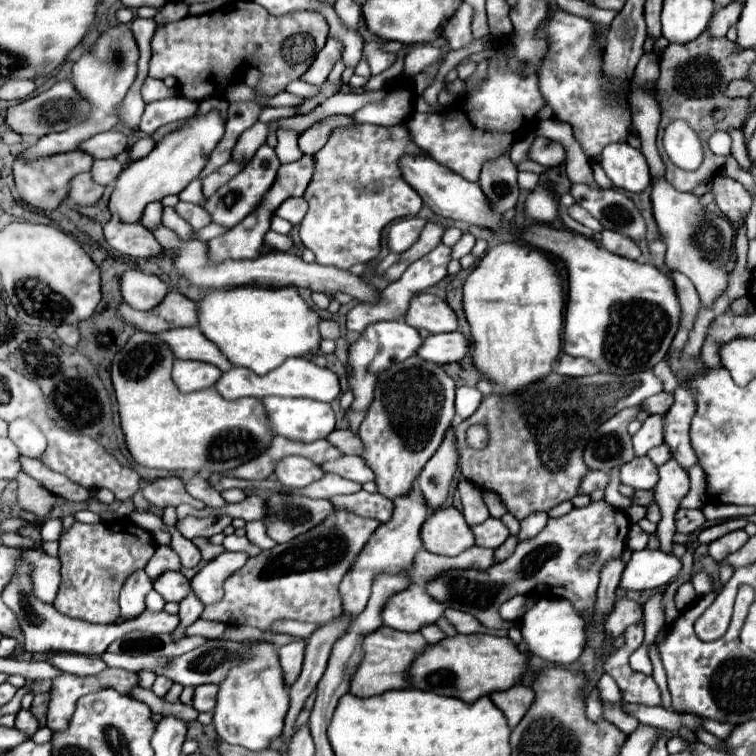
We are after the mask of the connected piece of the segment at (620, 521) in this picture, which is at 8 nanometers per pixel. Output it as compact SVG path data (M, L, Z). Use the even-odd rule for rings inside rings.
M592 501L588 507L576 511L572 509L570 513L558 519L548 519L548 525L534 539L518 543L516 551L506 561L486 571L476 571L476 569L448 571L442 577L434 579L432 583L426 583L424 587L438 601L448 603L452 609L472 613L482 625L490 629L512 627L512 623L500 619L498 607L506 599L512 599L514 595L528 595L538 591L562 593L562 599L570 599L574 609L578 613L584 613L596 601L600 569L604 567L604 563L608 563L608 559L616 559L622 555L626 547L628 531L630 531L630 521L626 519L624 511L614 509L606 501ZM590 551L598 553L598 561L588 571L580 571L576 567L578 557Z

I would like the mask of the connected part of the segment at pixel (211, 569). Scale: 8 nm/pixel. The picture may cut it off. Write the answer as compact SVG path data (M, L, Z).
M224 551L214 561L208 561L192 579L192 591L202 601L204 607L218 603L224 597L222 583L238 571L248 559L248 553L230 553Z

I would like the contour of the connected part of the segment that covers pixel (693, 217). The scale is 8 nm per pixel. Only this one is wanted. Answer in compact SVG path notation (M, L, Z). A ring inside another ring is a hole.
M666 177L652 179L652 207L660 235L668 247L666 265L688 275L700 295L702 305L712 307L728 287L726 263L732 259L736 235L732 223L728 223L728 219L724 219L724 215L718 211L712 211L712 207L702 205L698 195L676 191Z

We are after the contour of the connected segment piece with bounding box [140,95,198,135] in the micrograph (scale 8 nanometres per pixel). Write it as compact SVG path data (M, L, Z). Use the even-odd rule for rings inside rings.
M182 95L160 99L156 103L146 103L144 113L142 113L142 121L140 121L140 129L144 133L152 135L162 125L188 119L196 111L198 111L198 105L192 103L190 99L182 99Z

